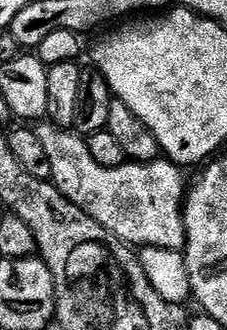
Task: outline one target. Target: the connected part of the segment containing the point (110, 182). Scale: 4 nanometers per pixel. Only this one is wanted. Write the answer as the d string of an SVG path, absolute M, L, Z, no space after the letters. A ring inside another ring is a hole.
M50 122L34 125L37 139L47 151L52 184L69 202L81 206L105 230L128 246L182 249L187 242L183 205L185 203L184 169L160 158L148 164L128 162L116 168L97 166L84 137L71 130L60 130Z

